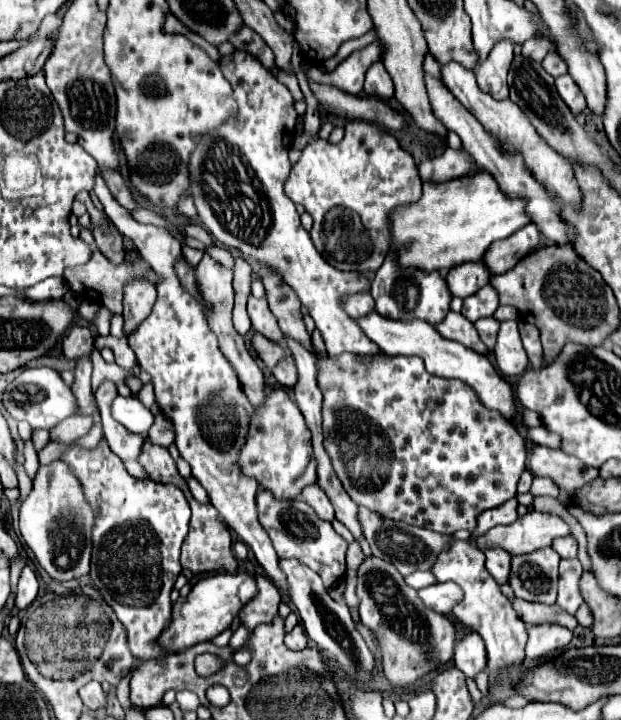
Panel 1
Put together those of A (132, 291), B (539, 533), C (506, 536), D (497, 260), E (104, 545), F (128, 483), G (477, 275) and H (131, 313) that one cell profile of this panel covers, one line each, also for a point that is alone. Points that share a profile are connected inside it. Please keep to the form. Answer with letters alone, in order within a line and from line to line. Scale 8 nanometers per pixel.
A H
B C
D
E F
G

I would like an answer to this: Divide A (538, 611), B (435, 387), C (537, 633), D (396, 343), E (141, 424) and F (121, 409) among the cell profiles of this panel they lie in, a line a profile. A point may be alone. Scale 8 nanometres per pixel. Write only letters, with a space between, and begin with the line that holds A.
A
B
C
D
E F

